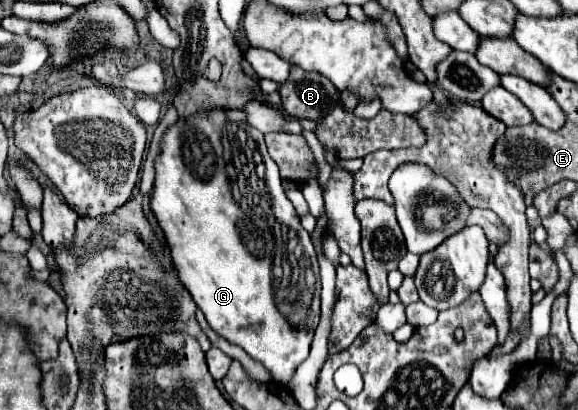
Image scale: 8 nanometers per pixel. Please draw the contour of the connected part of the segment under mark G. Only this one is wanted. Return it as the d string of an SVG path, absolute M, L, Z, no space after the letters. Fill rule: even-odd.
M212 109L208 113L196 113L194 117L190 115L188 119L178 119L162 135L154 171L150 209L164 233L180 281L186 285L214 331L260 361L270 371L272 381L288 385L296 367L308 357L320 321L320 269L310 233L300 225L300 217L282 189L278 165L268 153L264 134L246 123L246 113L242 109ZM262 158L268 169L266 195L272 213L260 213L264 203Z

